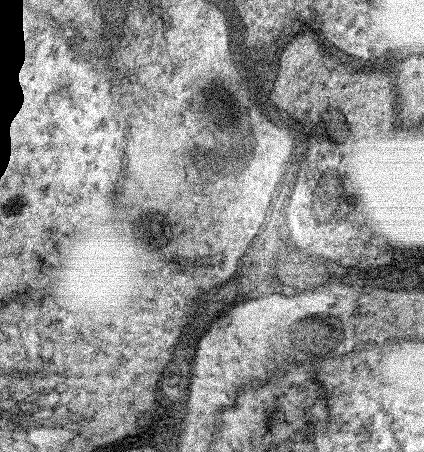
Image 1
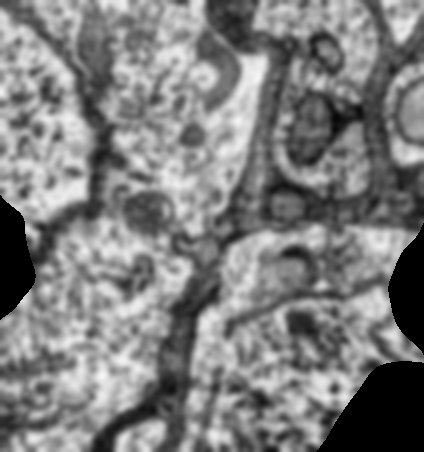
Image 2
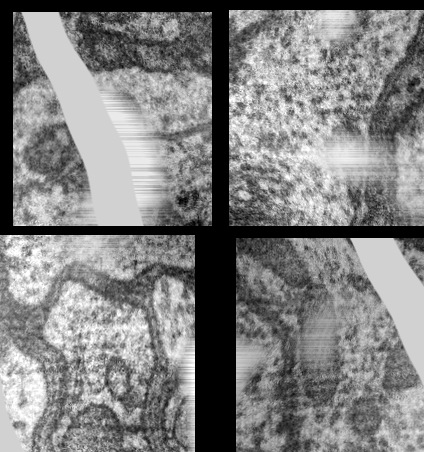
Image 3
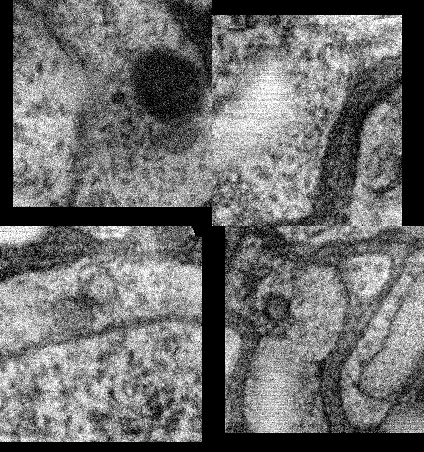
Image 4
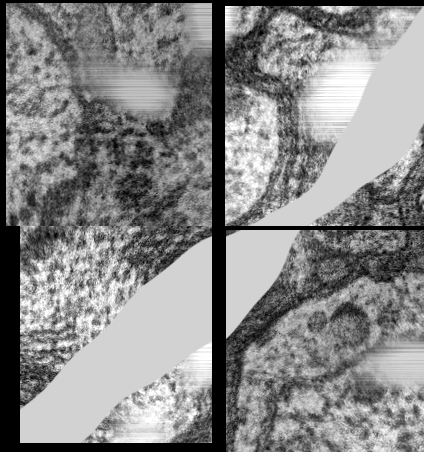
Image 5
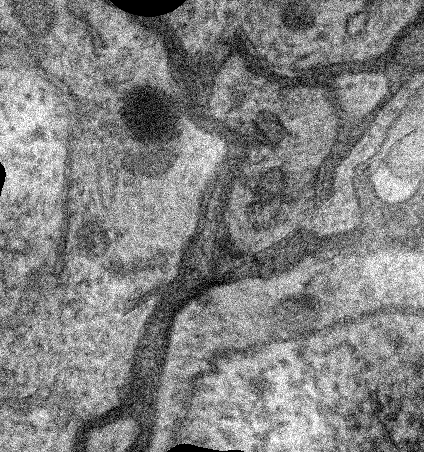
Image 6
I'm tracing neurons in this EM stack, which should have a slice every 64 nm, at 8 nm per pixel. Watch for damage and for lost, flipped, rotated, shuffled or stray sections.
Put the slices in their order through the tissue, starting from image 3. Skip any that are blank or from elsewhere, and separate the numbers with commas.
3, 5, 2, 1, 6, 4

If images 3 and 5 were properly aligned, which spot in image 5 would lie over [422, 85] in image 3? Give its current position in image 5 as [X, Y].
[282, 309]

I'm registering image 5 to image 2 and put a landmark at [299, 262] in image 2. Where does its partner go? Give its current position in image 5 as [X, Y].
[351, 316]

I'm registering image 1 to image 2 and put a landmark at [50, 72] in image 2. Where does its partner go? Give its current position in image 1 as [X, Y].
[69, 79]

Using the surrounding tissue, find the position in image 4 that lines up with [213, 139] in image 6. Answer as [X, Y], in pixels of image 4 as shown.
[229, 333]

